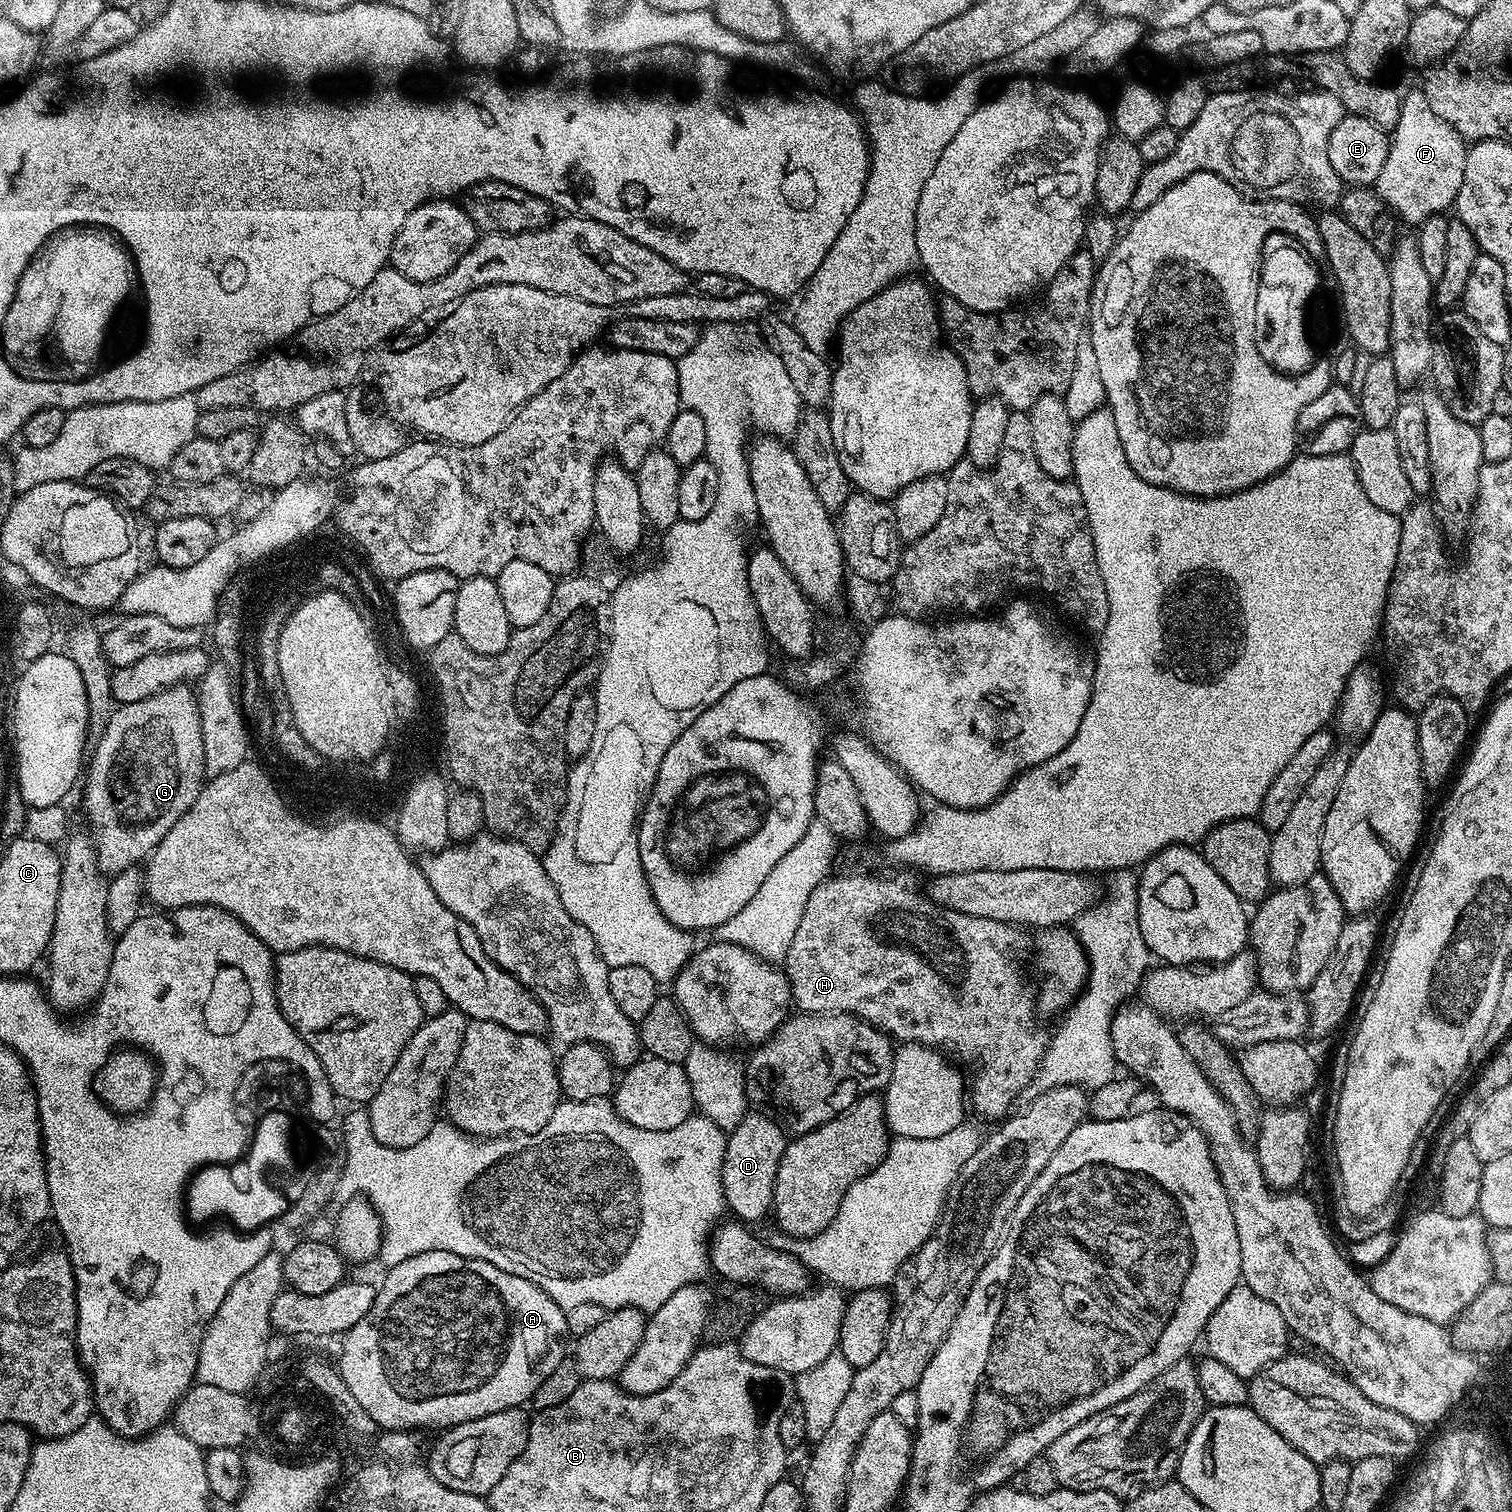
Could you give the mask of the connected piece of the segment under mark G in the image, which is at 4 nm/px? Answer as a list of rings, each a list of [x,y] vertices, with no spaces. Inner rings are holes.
[[[169,686],[142,702],[113,707],[111,716],[102,725],[104,733],[96,749],[93,752],[91,749],[83,781],[84,812],[92,827],[90,839],[96,850],[96,861],[103,869],[112,868],[113,873],[118,873],[147,861],[170,826],[174,826],[180,815],[195,802],[206,783],[197,693],[184,687],[188,686]]]

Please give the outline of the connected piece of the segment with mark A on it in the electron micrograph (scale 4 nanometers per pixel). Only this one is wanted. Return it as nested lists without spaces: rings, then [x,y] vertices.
[[[435,1248],[414,1254],[391,1265],[384,1276],[384,1281],[379,1281],[374,1298],[374,1306],[366,1310],[366,1318],[354,1322],[350,1331],[343,1333],[344,1349],[340,1352],[338,1371],[346,1382],[350,1394],[362,1406],[362,1410],[372,1419],[373,1425],[384,1427],[384,1430],[417,1430],[416,1428],[436,1428],[443,1430],[454,1424],[461,1424],[474,1418],[482,1418],[506,1408],[520,1408],[527,1405],[532,1399],[536,1388],[542,1384],[542,1378],[554,1370],[561,1360],[565,1359],[564,1336],[568,1332],[568,1321],[565,1309],[550,1299],[544,1289],[536,1285],[536,1281],[515,1271],[507,1272],[488,1260],[479,1260],[476,1256],[464,1256],[460,1252],[452,1252],[448,1248]]]

